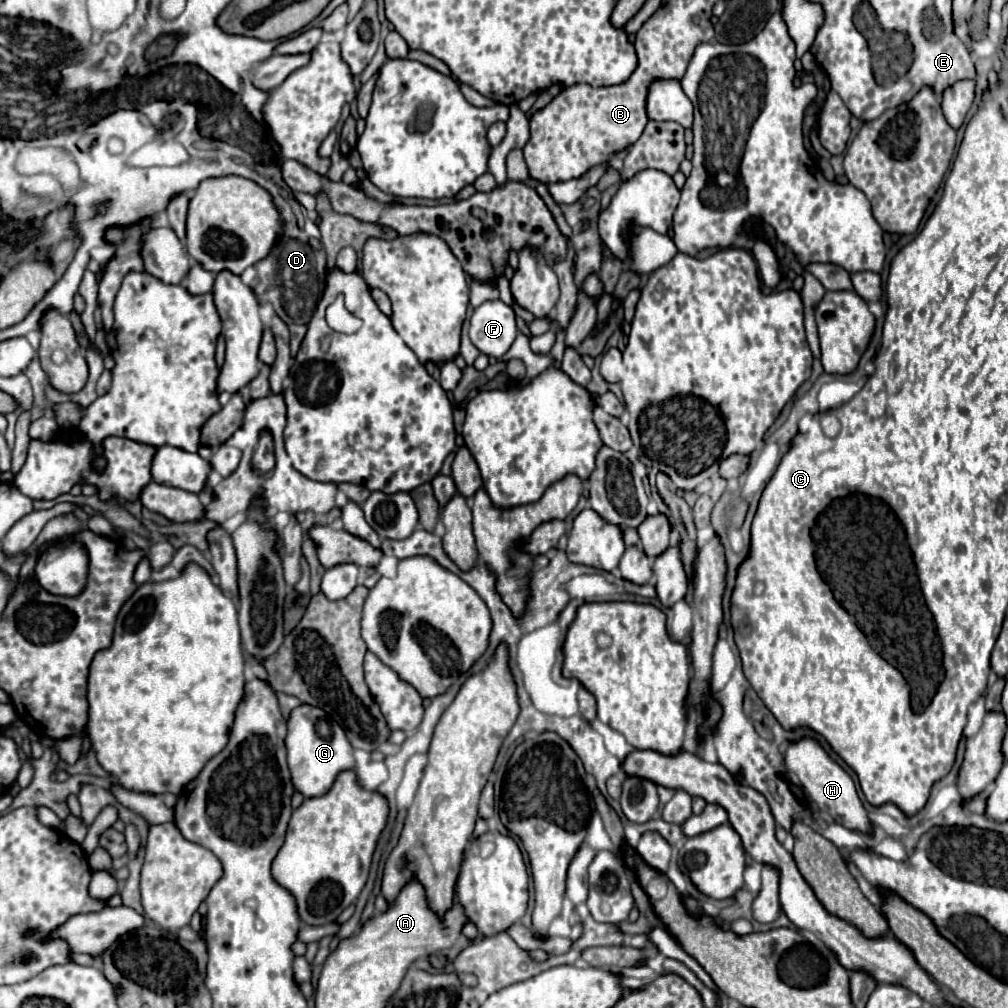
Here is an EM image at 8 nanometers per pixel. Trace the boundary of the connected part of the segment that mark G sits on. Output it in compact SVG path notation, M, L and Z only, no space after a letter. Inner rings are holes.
M299 705L297 709L291 711L287 729L289 729L287 739L285 739L287 763L289 763L293 785L303 797L311 799L311 797L325 795L333 787L339 773L355 769L353 747L351 747L351 743L347 743L345 731L337 723L327 721L325 713L321 709ZM321 721L327 723L329 731L321 729Z

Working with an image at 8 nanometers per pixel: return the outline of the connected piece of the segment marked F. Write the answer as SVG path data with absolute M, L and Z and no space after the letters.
M501 299L485 301L471 315L469 337L481 353L497 359L503 357L517 337L513 309Z

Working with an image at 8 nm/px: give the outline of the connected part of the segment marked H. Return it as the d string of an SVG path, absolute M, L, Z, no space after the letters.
M803 739L799 743L789 743L787 753L785 753L785 765L787 765L789 775L805 787L807 795L817 805L823 819L829 819L847 829L855 829L859 833L871 835L873 831L871 821L857 797L853 779L823 751L823 747L815 739Z

